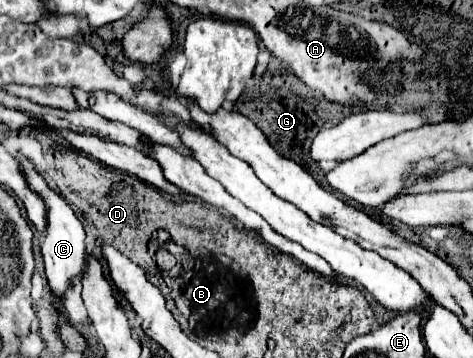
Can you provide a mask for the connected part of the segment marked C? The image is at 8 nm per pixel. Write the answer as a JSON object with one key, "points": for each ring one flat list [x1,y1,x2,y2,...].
{"points":[[19,155,17,159,21,163,21,173,25,175,31,191,35,191,43,199,43,203,47,207,47,213,45,213,47,229,45,229,45,235,41,237,41,255,43,255,43,261,45,261,47,281,49,281,53,293,61,297,65,287,67,287,67,283,69,283,69,279,75,277,85,265,85,231,83,231,81,221,75,217,73,209,63,201,63,197,57,191,53,191,47,185,47,181,37,173,35,165,29,159,25,159,23,155]]}

